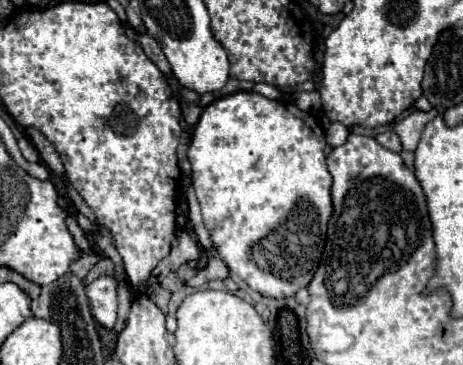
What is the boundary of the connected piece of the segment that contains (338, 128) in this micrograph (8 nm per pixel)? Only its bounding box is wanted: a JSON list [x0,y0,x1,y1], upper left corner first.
[326,122,350,148]

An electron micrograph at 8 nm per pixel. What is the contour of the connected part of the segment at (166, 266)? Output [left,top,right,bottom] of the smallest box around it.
[148,228,200,282]

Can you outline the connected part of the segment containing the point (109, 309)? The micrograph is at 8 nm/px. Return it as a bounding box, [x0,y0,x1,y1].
[84,276,118,328]

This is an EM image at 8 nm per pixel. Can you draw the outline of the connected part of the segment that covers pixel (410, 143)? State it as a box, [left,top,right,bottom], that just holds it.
[394,110,438,150]

